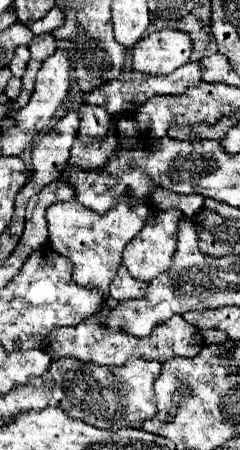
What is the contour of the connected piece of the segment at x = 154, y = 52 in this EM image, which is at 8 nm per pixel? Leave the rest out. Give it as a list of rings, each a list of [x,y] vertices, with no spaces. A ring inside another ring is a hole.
[[[177,29],[155,31],[133,47],[133,69],[147,75],[167,75],[191,57],[191,35]]]

